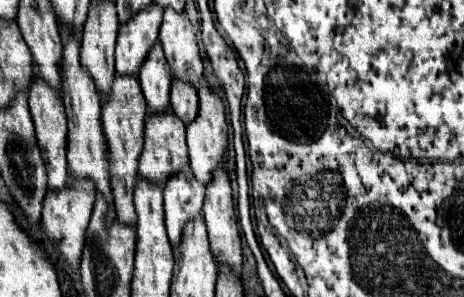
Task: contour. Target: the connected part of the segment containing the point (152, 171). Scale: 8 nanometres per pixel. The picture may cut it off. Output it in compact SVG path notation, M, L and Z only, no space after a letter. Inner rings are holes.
M171 110L165 112L165 116L147 116L139 174L155 184L163 184L171 176L171 172L179 172L183 166L187 166L187 162L189 162L189 154L185 144L185 124L177 120L177 116Z

